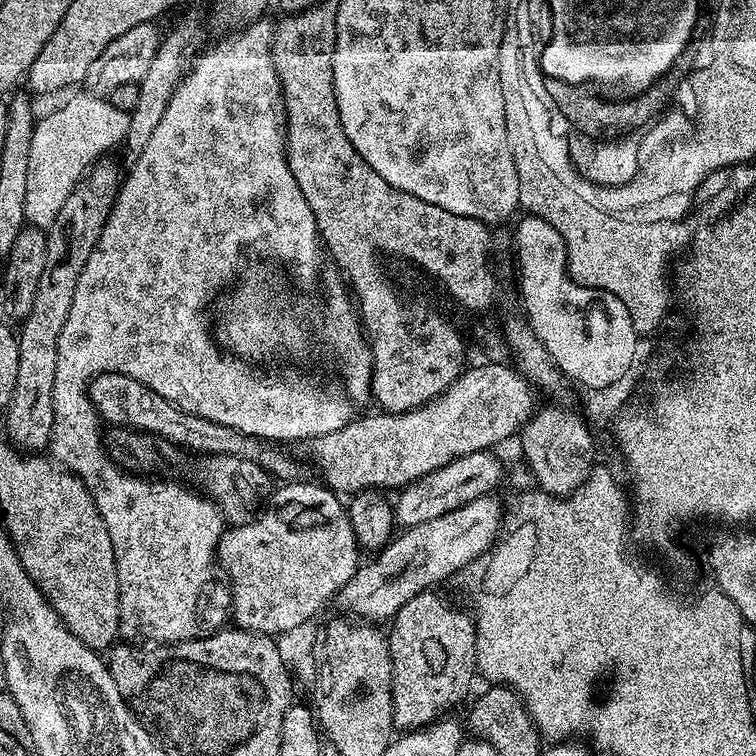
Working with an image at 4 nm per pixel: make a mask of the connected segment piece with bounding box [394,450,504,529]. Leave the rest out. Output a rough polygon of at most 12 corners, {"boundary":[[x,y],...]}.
{"boundary":[[495,451],[454,458],[399,489],[401,529],[491,496]]}

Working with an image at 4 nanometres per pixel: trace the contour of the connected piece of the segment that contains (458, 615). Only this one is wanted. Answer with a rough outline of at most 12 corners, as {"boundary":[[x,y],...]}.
{"boundary":[[436,590],[390,621],[392,722],[424,728],[477,679],[476,622]]}

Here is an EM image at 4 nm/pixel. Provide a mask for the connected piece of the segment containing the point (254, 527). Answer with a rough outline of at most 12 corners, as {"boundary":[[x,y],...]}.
{"boundary":[[284,482],[220,537],[235,623],[300,628],[362,549],[341,497]]}

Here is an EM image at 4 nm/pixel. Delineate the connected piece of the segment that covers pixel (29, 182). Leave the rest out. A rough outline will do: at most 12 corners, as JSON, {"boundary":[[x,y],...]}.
{"boundary":[[72,96],[35,121],[25,221],[46,230],[56,200],[94,158],[123,145],[122,110]]}

